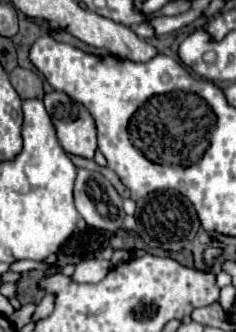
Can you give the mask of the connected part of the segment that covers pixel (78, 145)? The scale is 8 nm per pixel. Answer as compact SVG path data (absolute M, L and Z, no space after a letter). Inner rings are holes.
M50 91L42 101L54 123L62 149L92 159L96 151L96 125L88 109L62 91Z

